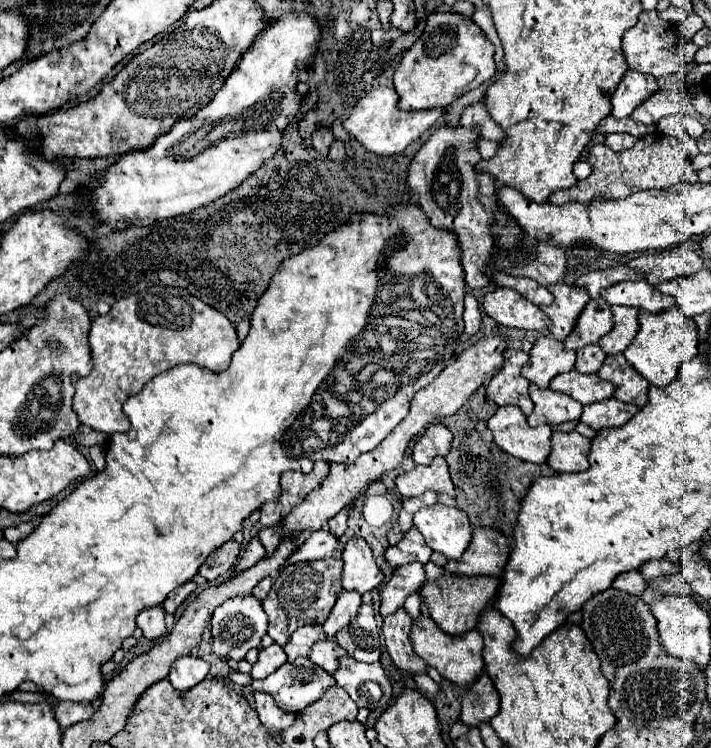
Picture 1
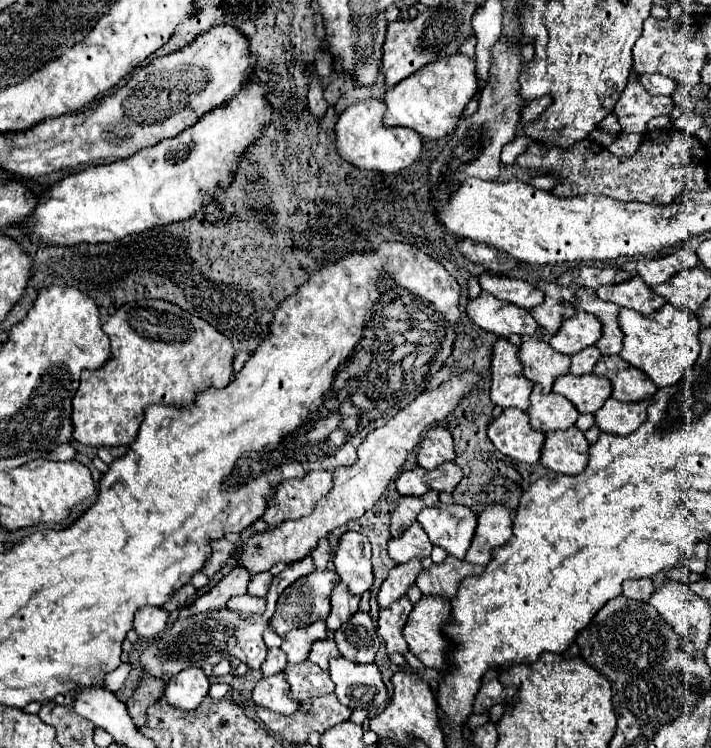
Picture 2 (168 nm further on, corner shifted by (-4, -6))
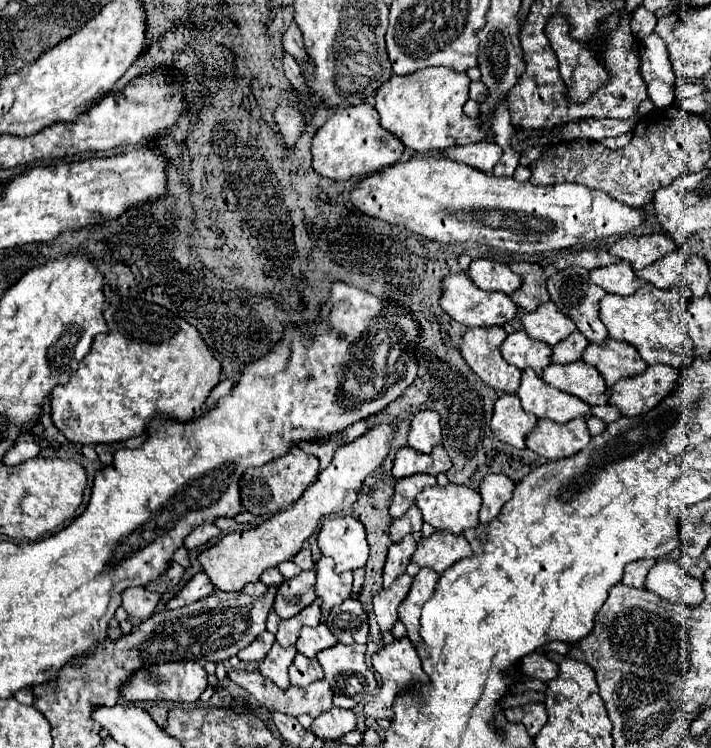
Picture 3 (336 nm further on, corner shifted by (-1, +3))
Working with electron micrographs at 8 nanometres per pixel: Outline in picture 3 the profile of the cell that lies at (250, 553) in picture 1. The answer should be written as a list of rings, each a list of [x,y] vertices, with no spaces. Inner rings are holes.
[[[197,572],[197,574],[181,588],[181,592],[179,592],[177,596],[173,596],[173,598],[165,604],[165,608],[169,608],[169,610],[173,610],[173,608],[183,608],[183,606],[187,606],[187,604],[191,604],[191,602],[197,602],[197,600],[209,596],[213,590],[215,590],[215,588],[213,588],[211,580],[207,578],[207,574],[205,574],[205,572]]]

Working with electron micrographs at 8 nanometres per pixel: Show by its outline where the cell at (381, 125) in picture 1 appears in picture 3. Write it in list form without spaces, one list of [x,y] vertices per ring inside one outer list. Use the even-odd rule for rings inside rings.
[[[367,104],[339,108],[333,112],[327,122],[317,130],[313,144],[311,144],[311,168],[329,180],[349,180],[353,176],[365,176],[373,174],[377,170],[383,170],[391,164],[395,164],[399,158],[403,158],[405,146],[385,132],[379,124],[379,114],[375,108]]]

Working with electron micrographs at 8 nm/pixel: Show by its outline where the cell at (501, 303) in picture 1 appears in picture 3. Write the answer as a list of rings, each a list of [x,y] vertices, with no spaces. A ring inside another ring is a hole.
[[[463,272],[459,274],[449,274],[447,278],[441,280],[441,298],[439,298],[441,308],[459,324],[467,328],[489,328],[489,326],[503,326],[505,322],[513,320],[517,316],[517,306],[513,300],[509,300],[507,294],[501,292],[485,292],[477,288]]]

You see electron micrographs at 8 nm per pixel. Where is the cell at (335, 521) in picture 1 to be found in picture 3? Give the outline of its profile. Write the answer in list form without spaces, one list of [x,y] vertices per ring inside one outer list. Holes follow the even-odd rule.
[[[305,546],[305,548],[293,558],[293,562],[295,562],[301,570],[311,570],[311,568],[313,568],[313,556],[311,556],[311,550]]]

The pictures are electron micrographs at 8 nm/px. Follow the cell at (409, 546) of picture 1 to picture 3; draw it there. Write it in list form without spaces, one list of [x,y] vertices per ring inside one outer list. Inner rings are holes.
[[[413,504],[401,518],[395,518],[393,524],[391,524],[391,540],[393,542],[401,542],[403,536],[407,534],[413,534],[413,532],[419,532],[423,526],[423,516],[421,516],[421,510]]]

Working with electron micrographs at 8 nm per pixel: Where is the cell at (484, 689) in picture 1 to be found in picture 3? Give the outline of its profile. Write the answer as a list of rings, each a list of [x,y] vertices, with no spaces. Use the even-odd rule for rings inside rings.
[[[533,652],[529,656],[525,656],[521,662],[519,662],[519,670],[523,672],[523,676],[527,680],[531,678],[539,678],[543,682],[547,680],[553,680],[557,674],[559,674],[559,666],[549,660],[543,652]]]

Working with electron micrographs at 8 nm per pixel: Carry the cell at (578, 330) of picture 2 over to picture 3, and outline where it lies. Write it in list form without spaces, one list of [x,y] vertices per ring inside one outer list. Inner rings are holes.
[[[553,302],[541,304],[533,312],[521,314],[519,322],[529,338],[541,340],[549,346],[555,346],[571,332],[575,332],[575,324],[565,314],[561,314]]]

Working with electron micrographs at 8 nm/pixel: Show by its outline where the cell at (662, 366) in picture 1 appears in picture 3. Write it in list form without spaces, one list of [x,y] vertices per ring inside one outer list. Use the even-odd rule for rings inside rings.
[[[643,284],[633,296],[605,294],[599,302],[599,320],[605,324],[611,338],[635,346],[647,364],[669,364],[675,368],[685,368],[695,360],[693,340],[689,340],[689,334],[679,324],[685,306],[687,300],[679,286],[661,290],[653,284]]]

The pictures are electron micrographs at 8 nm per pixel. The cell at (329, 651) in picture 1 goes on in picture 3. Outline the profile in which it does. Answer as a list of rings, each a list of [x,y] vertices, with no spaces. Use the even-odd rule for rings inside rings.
[[[319,624],[319,626],[315,626],[315,628],[305,626],[305,628],[301,630],[301,636],[299,636],[299,640],[297,640],[295,646],[297,646],[297,650],[299,650],[303,656],[315,658],[317,652],[321,652],[321,650],[333,646],[333,644],[337,644],[337,638],[329,632],[327,624]]]

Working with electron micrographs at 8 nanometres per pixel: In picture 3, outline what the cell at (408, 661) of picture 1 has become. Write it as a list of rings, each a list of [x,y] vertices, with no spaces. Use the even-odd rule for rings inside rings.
[[[405,572],[401,574],[387,590],[381,588],[375,598],[373,598],[373,612],[377,616],[377,624],[381,626],[383,632],[391,630],[393,624],[397,622],[397,606],[405,600],[409,588],[411,588],[411,576]]]

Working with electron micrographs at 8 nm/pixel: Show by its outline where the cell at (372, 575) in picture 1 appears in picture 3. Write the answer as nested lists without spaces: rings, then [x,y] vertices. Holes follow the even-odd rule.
[[[329,518],[323,522],[317,546],[323,556],[335,560],[335,570],[355,570],[365,566],[369,558],[369,544],[365,540],[365,528],[357,518]]]

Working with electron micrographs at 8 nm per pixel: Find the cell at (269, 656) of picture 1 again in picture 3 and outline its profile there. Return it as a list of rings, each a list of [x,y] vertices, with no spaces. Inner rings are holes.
[[[265,630],[261,636],[257,636],[257,640],[253,640],[253,644],[249,644],[247,648],[243,648],[239,652],[239,658],[245,660],[245,662],[253,662],[253,660],[259,662],[259,660],[263,660],[267,656],[273,642],[275,642],[275,636]]]

